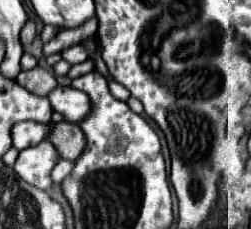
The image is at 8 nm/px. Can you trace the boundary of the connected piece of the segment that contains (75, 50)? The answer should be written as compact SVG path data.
M76 43L76 45L70 45L68 49L62 51L62 59L66 59L72 65L76 65L76 63L82 63L82 61L88 59L88 51L84 49L82 43Z

